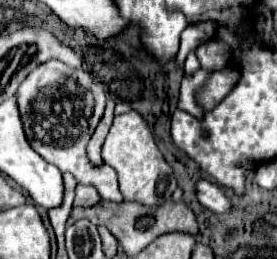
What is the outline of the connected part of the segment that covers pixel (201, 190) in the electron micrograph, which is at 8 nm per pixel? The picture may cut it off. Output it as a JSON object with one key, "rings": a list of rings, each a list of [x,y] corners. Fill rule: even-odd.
{"rings":[[[198,180],[196,182],[196,198],[198,202],[212,210],[212,212],[228,212],[230,210],[230,200],[226,198],[226,194],[222,192],[220,186],[208,182],[208,180]]]}

